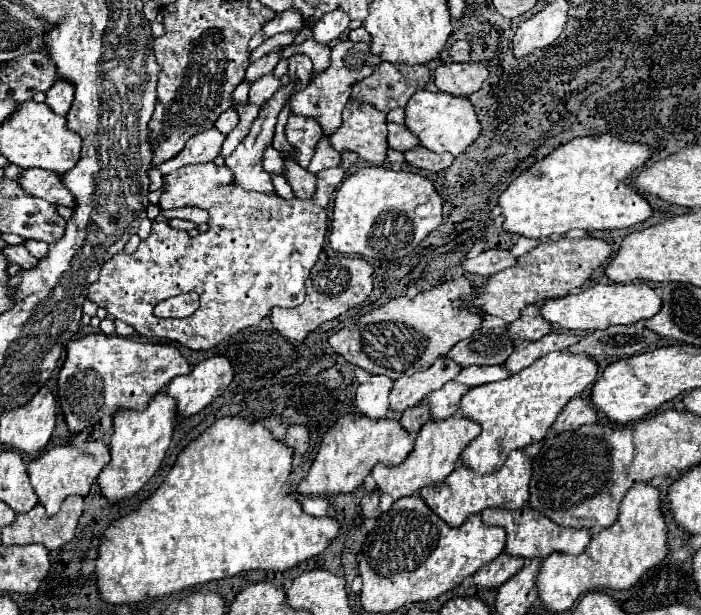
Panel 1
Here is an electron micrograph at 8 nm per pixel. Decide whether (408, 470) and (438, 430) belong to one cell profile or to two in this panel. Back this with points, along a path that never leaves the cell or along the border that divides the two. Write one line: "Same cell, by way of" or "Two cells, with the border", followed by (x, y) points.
Same cell, by way of (427, 435)

